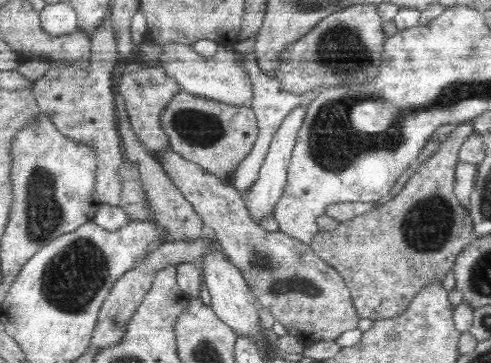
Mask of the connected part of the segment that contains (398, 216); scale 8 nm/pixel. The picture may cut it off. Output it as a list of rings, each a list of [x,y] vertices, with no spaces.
[[[472,120],[469,122],[463,122],[463,124],[455,125],[453,132],[441,142],[441,148],[437,148],[437,152],[428,158],[410,177],[410,179],[403,185],[401,192],[397,194],[392,200],[386,201],[383,204],[379,204],[373,210],[369,210],[361,216],[355,216],[348,221],[343,221],[330,231],[318,231],[313,237],[313,240],[309,243],[310,247],[314,250],[314,253],[323,259],[327,264],[330,264],[339,274],[342,276],[347,288],[350,290],[350,295],[352,296],[354,307],[357,313],[359,313],[360,318],[367,318],[374,320],[381,320],[387,318],[395,318],[399,314],[403,314],[407,310],[407,306],[411,304],[411,300],[429,284],[433,284],[435,280],[442,282],[447,276],[449,270],[454,267],[454,262],[456,256],[475,238],[474,234],[474,224],[472,223],[472,218],[470,211],[465,209],[459,200],[457,200],[453,182],[455,182],[455,166],[459,162],[458,154],[461,145],[467,140],[467,137],[473,134],[474,128],[472,125]]]

